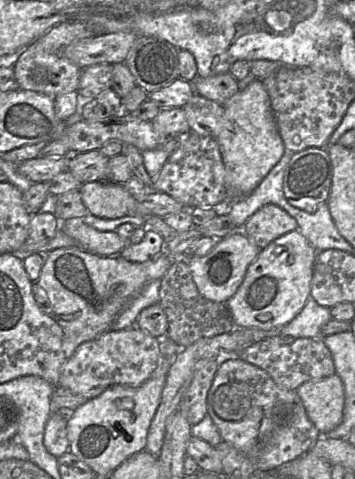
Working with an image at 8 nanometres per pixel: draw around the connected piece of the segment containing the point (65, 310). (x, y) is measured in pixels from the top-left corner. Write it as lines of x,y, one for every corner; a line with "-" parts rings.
79,246
61,247
46,254
36,283
45,291
53,311
52,318
62,330
62,347
66,359
83,342
112,330
112,324
121,312
146,285
162,279
172,263
173,258
165,252
143,263
127,261
120,255
99,256

